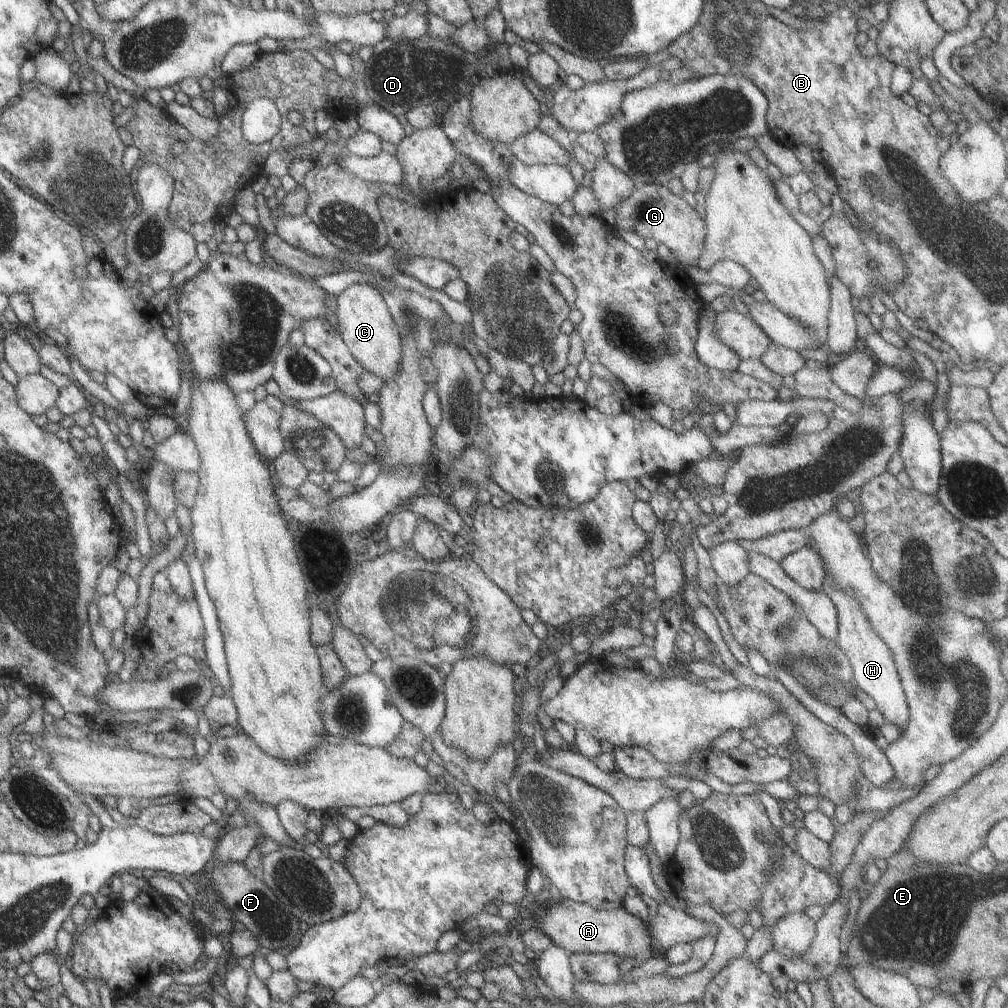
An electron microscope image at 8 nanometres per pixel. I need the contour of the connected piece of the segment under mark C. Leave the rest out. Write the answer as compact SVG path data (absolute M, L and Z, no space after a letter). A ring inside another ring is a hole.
M351 283L337 294L335 304L338 336L355 362L382 380L393 378L401 360L401 339L380 292L369 283Z

